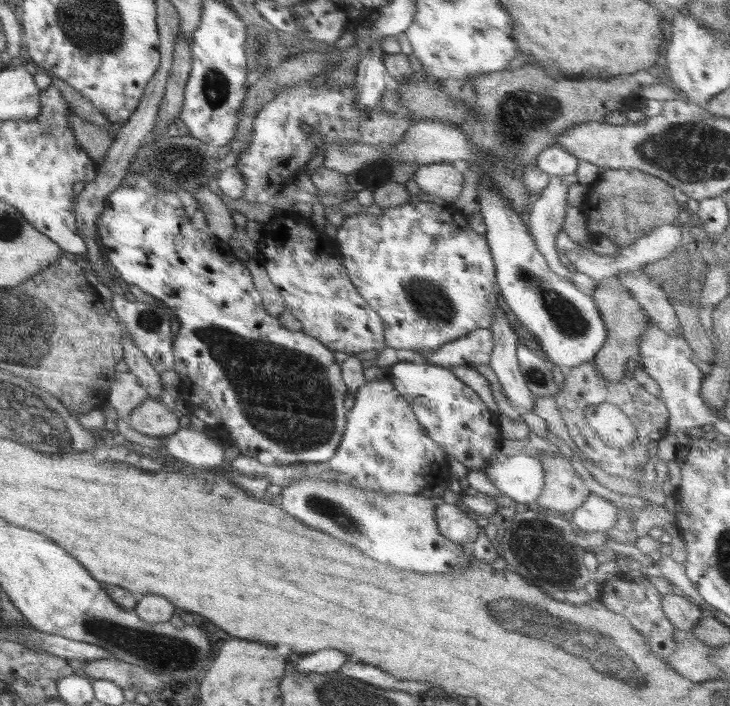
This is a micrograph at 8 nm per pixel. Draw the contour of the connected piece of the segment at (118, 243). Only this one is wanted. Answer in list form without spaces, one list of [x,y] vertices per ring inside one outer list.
[[[139,183],[136,186],[120,186],[114,192],[108,194],[106,198],[106,208],[102,216],[98,216],[96,222],[96,233],[102,251],[109,260],[109,265],[116,269],[115,274],[123,285],[136,285],[148,295],[156,299],[162,299],[172,312],[176,312],[180,322],[180,332],[173,346],[173,358],[175,365],[173,370],[180,377],[180,397],[190,405],[190,412],[195,414],[204,422],[206,432],[211,436],[219,436],[217,432],[224,430],[228,434],[228,442],[236,444],[241,455],[258,460],[261,464],[271,467],[274,463],[281,465],[300,464],[304,462],[325,463],[332,459],[336,453],[347,423],[347,411],[344,409],[344,399],[347,396],[348,388],[341,378],[341,366],[337,364],[333,354],[313,336],[308,336],[304,332],[291,332],[283,328],[277,317],[268,315],[264,310],[264,304],[258,289],[254,286],[253,278],[249,269],[237,258],[230,246],[219,240],[216,244],[210,244],[212,248],[204,248],[204,230],[196,229],[189,222],[190,215],[182,208],[166,205],[162,200],[158,200],[153,192],[146,185]]]

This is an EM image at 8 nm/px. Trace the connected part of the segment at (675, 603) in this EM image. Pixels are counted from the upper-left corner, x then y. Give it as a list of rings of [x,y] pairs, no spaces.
[[[677,590],[662,597],[662,609],[666,618],[670,620],[674,628],[690,631],[696,627],[696,623],[705,615],[696,602],[683,596]]]

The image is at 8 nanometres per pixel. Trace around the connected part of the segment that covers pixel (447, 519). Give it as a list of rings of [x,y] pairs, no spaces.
[[[443,503],[436,506],[436,523],[438,531],[446,539],[465,544],[472,543],[480,534],[485,520],[472,515],[459,505]]]

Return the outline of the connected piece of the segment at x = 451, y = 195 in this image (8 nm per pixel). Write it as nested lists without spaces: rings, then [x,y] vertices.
[[[446,161],[419,165],[413,179],[430,198],[438,196],[448,202],[454,202],[464,186],[462,172]]]

